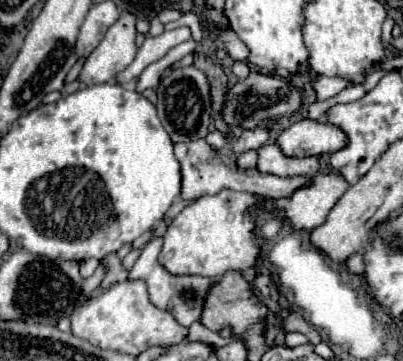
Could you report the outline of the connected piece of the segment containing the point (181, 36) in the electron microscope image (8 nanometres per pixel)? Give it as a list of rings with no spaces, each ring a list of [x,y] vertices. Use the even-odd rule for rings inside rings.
[[[182,26],[182,28],[174,28],[174,30],[166,30],[162,32],[160,36],[148,36],[142,44],[142,48],[138,50],[134,62],[124,70],[120,72],[116,78],[120,82],[130,82],[134,80],[136,76],[142,74],[142,70],[150,64],[154,64],[156,60],[160,60],[170,48],[174,48],[176,44],[180,42],[186,42],[188,38],[192,38],[190,34],[190,28],[188,26]]]

